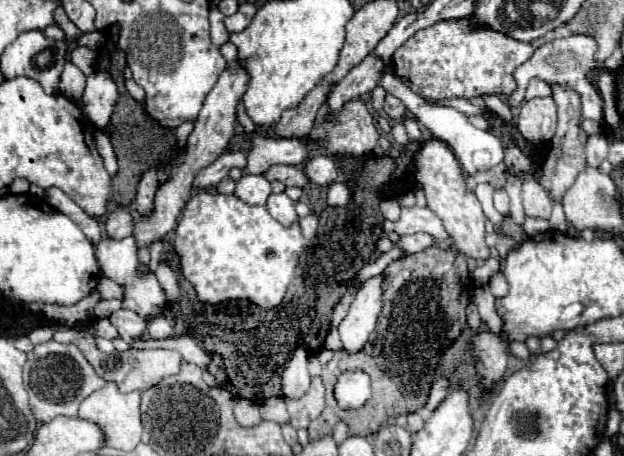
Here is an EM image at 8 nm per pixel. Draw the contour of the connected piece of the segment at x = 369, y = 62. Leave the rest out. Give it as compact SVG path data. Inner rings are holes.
M376 54L366 56L330 92L330 96L328 96L330 112L338 112L344 102L358 98L360 94L372 92L376 86L380 86L380 78L384 72L386 72L386 62L380 56L376 56Z

